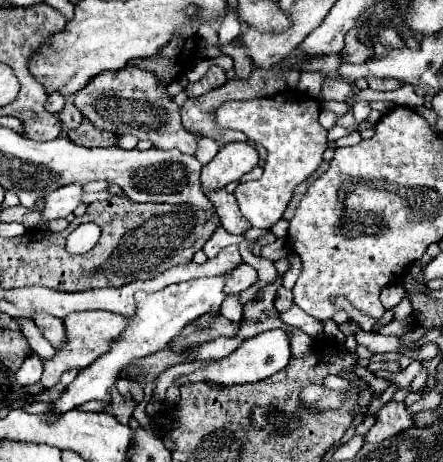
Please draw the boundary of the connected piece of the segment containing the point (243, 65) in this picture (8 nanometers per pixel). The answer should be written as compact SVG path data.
M226 44L222 50L234 58L236 80L246 80L246 76L252 74L252 62L250 62L250 58L246 56L244 46L240 46L240 44Z

